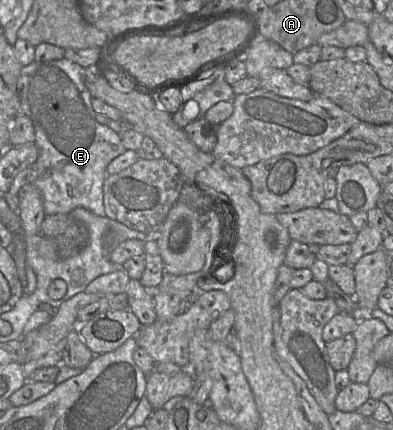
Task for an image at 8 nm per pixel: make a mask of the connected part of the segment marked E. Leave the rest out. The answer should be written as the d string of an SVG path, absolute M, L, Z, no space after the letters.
M66 58L46 62L34 61L21 69L17 92L20 113L28 116L35 129L34 143L39 156L30 166L32 183L41 191L46 215L69 214L78 207L85 208L98 216L106 216L103 203L103 183L107 176L107 165L127 149L122 145L120 133L107 125L98 123L91 105L92 95L85 85L87 69Z

